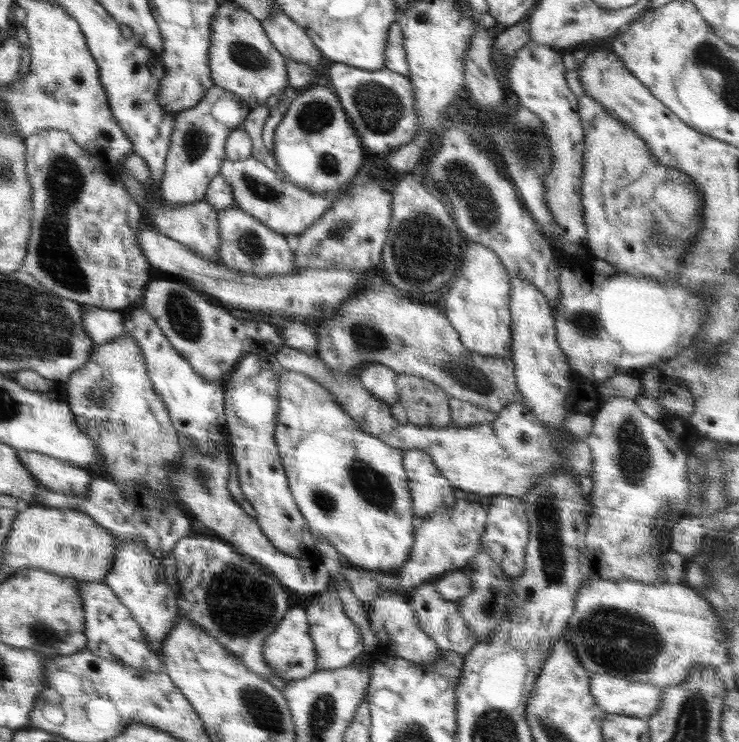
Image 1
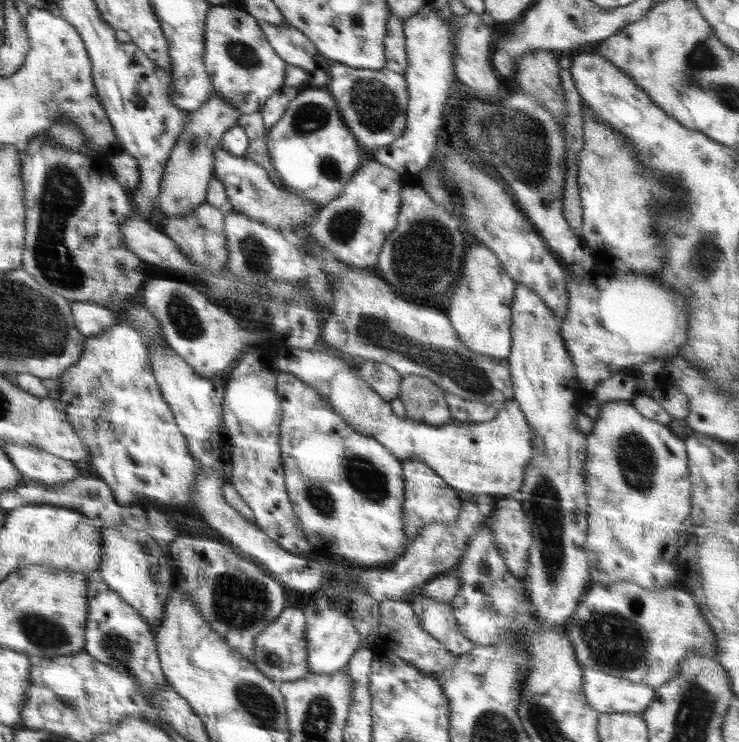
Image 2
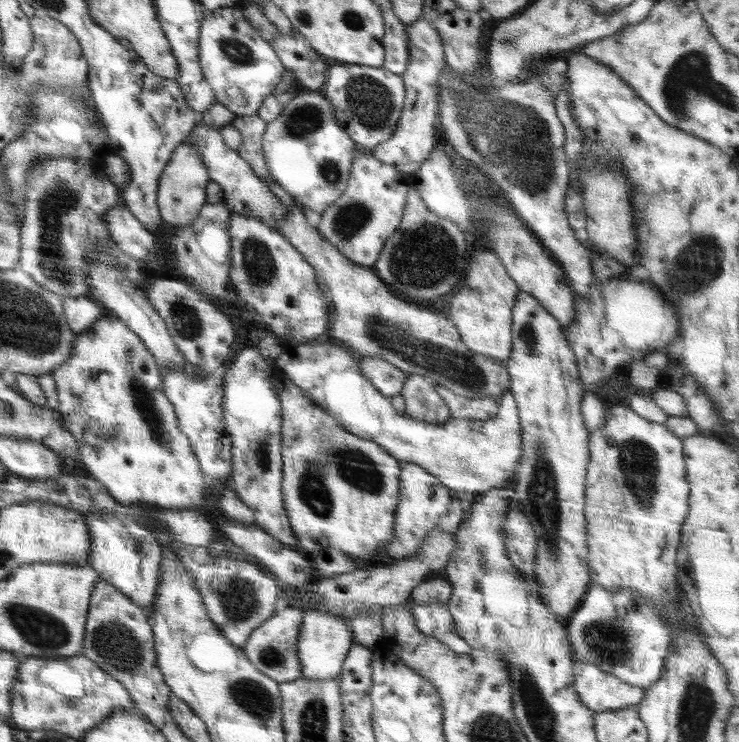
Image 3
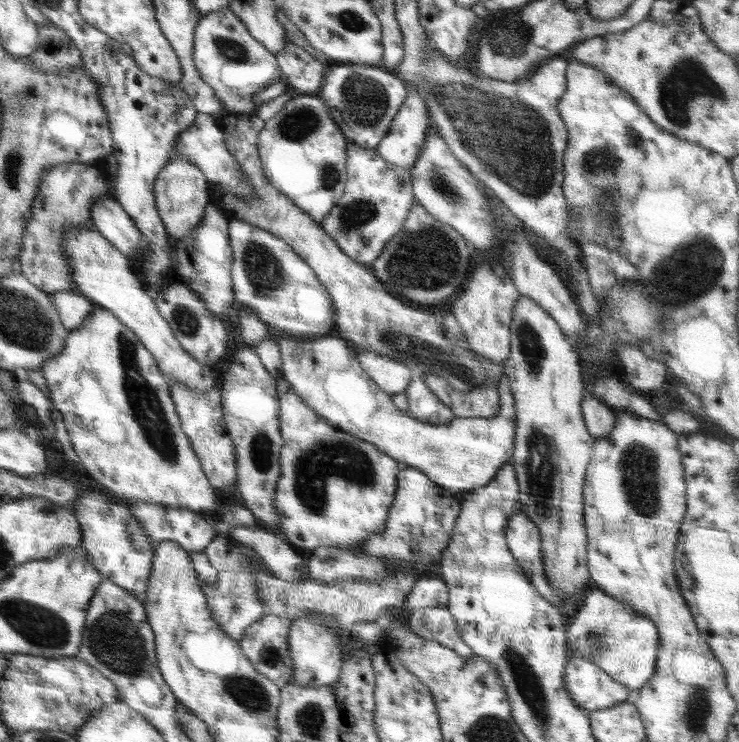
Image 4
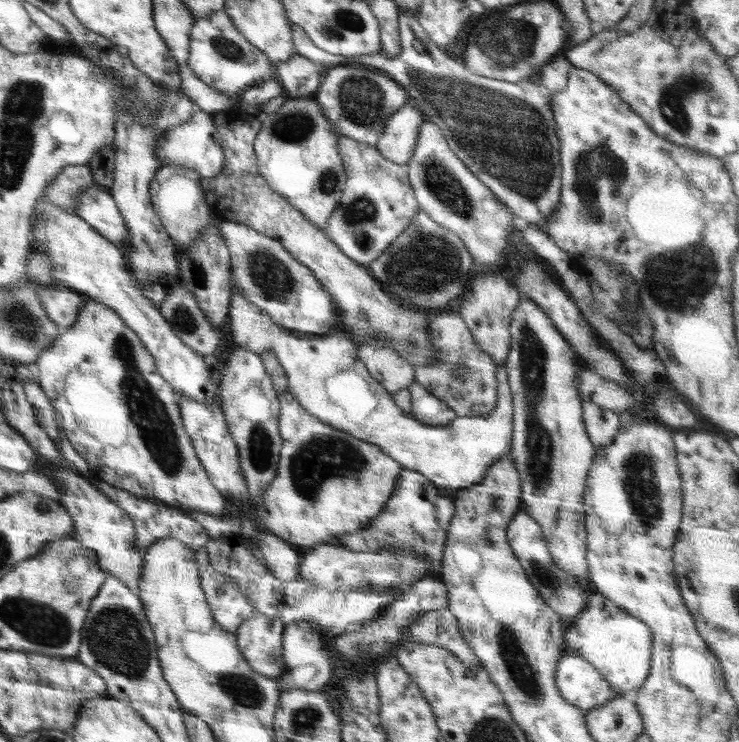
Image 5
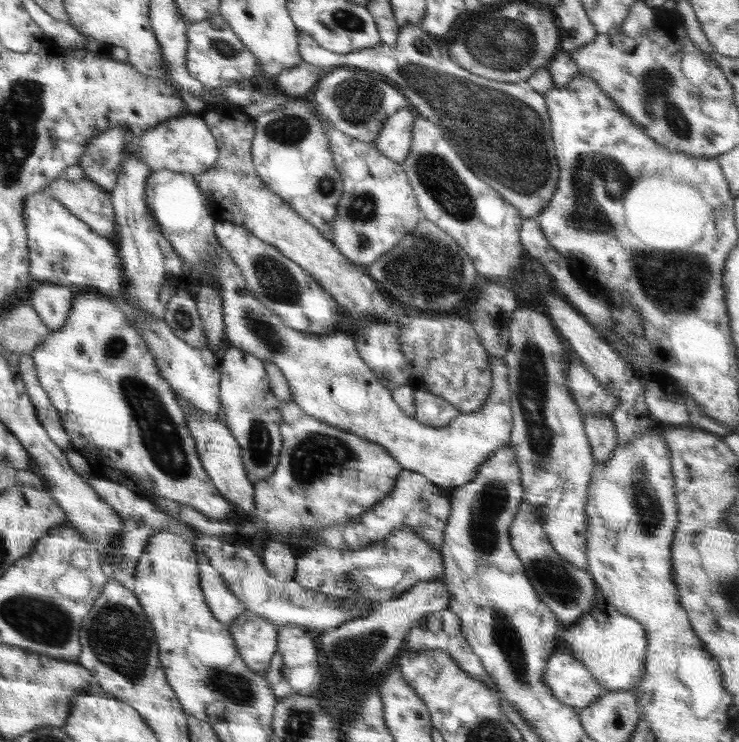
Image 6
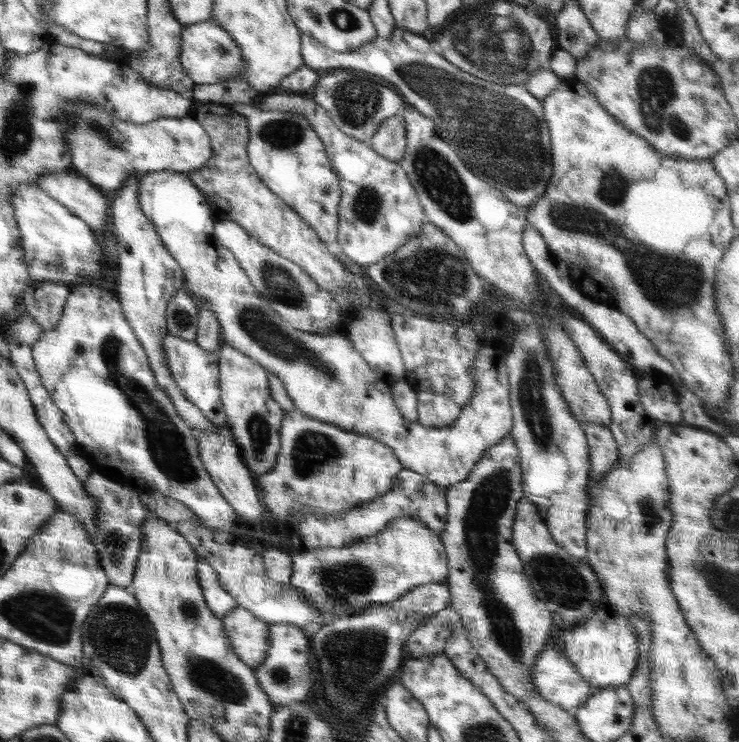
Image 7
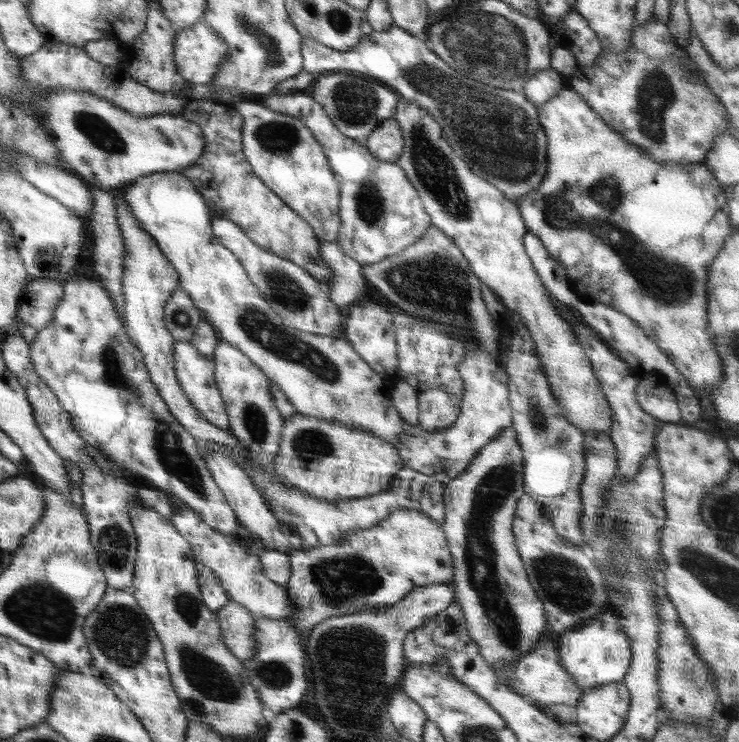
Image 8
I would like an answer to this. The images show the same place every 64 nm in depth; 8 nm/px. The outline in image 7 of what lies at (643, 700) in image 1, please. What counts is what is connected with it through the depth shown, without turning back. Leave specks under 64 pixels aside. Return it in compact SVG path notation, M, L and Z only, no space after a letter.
M556 648L542 652L536 658L530 673L530 679L542 698L569 711L582 706L595 692L580 675L578 667Z

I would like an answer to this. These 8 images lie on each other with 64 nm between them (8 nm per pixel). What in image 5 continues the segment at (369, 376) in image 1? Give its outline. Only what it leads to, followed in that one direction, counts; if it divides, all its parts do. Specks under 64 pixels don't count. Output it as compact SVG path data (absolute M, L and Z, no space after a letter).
M381 340L357 346L358 359L388 393L394 394L410 387L414 368L392 346L382 346Z

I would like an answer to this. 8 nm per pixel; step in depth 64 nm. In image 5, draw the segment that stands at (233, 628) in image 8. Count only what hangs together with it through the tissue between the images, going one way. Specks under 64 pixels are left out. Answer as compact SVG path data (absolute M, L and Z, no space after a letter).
M254 612L236 630L237 645L248 664L258 674L276 679L286 672L282 661L282 636L286 623L276 617Z

